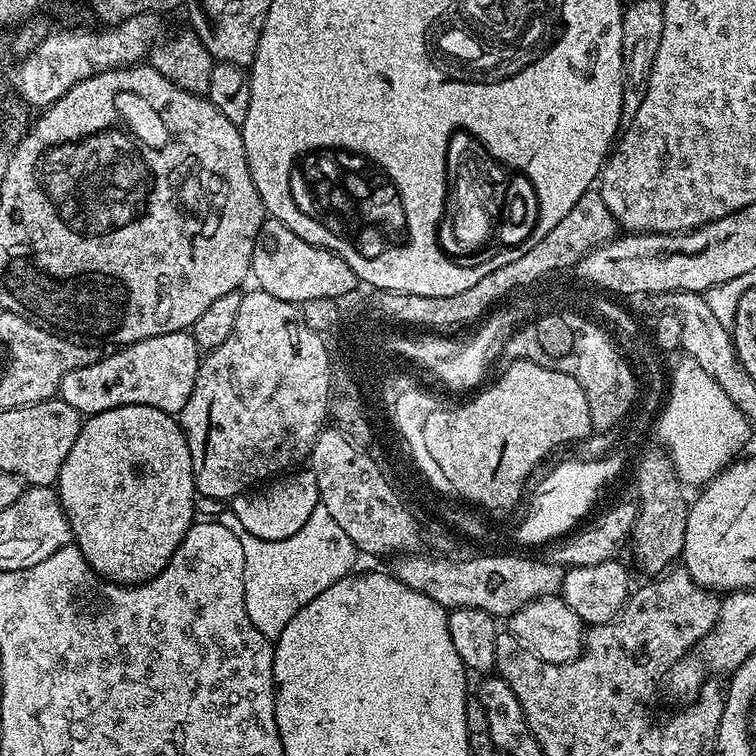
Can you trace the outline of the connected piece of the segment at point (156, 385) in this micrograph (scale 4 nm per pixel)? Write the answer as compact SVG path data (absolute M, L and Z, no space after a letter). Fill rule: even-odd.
M191 331L171 332L154 338L139 340L109 354L101 355L100 359L82 366L78 370L70 370L60 383L59 399L66 401L74 410L85 417L93 416L106 410L114 410L118 406L154 406L169 414L179 414L186 406L186 398L190 398L190 390L194 390L194 378L200 369L202 349L194 342Z

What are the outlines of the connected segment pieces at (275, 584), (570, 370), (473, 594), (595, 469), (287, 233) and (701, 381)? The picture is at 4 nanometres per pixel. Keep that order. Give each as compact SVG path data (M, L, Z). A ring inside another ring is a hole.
M317 504L299 530L285 540L254 538L243 528L242 522L230 510L218 516L222 526L242 542L244 555L244 609L250 614L250 622L264 639L275 642L286 630L286 622L302 610L322 590L330 590L334 582L346 578L353 571L358 559L354 542L346 538L346 530L330 518L330 510Z
M553 316L540 324L528 324L523 331L512 337L513 357L517 360L534 362L538 366L546 366L546 370L556 370L558 374L566 374L582 386L582 394L586 394L586 406L590 406L590 422L593 433L608 432L621 427L621 413L629 408L632 401L633 377L624 367L613 345L605 340L600 331L576 316Z
M397 554L391 557L390 575L398 582L426 594L446 610L481 608L497 618L513 616L522 606L561 591L565 569L528 556L472 556L469 560L438 560L421 554L418 558Z
M612 454L598 460L568 460L552 469L531 491L536 497L532 514L515 541L517 545L537 544L542 546L549 540L573 531L588 513L607 482L612 481L622 470L624 462L620 455Z
M271 218L265 219L258 230L250 276L253 281L256 279L260 283L257 284L259 291L274 294L274 298L282 298L297 306L325 300L339 301L340 296L358 287L354 270L346 266L342 257L298 238L298 234L291 232L282 222Z
M682 358L678 369L674 374L676 384L671 407L664 416L663 433L658 440L672 459L681 484L703 486L745 451L743 448L754 436L754 430L742 410L730 402L730 394L726 394L698 362Z

